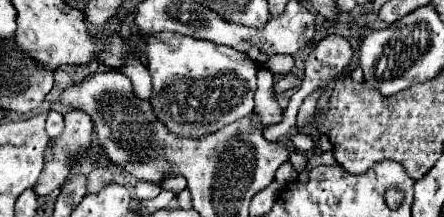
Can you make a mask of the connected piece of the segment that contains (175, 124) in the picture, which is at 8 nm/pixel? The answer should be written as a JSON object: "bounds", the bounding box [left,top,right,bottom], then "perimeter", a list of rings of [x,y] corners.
{"bounds":[145,33,257,137],"perimeter":[[[165,33],[149,37],[149,53],[145,55],[147,71],[153,81],[149,103],[155,117],[159,117],[169,133],[175,133],[177,137],[205,137],[223,125],[247,117],[255,107],[257,63],[237,49],[181,33]]]}

